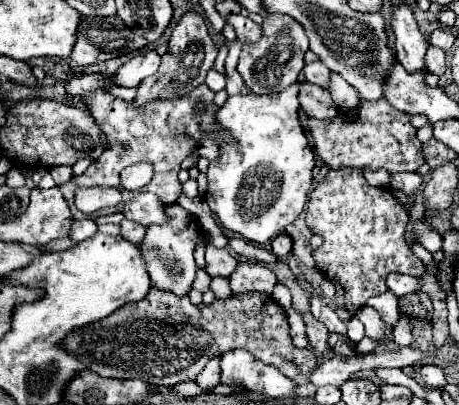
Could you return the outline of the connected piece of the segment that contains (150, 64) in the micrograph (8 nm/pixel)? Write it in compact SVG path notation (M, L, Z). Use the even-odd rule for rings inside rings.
M145 50L137 56L133 56L129 62L125 62L117 74L115 74L115 84L123 86L123 88L133 88L139 86L141 80L145 80L147 76L153 76L159 68L159 54L155 50Z

